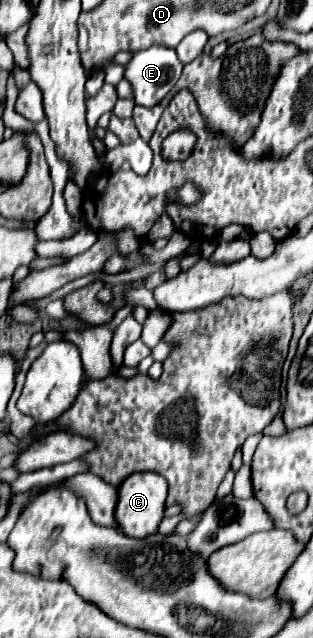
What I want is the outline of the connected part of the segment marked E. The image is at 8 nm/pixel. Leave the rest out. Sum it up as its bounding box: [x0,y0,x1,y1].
[124,46,182,106]

